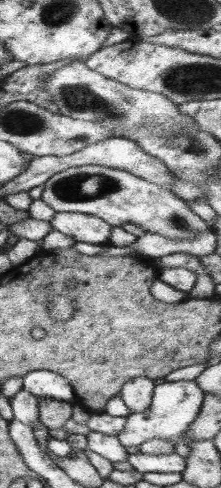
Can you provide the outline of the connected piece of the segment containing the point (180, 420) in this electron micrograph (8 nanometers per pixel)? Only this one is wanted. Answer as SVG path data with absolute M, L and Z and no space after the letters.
M195 380L165 381L154 388L150 407L145 412L130 413L126 417L125 428L117 435L117 438L125 448L127 446L139 446L152 438L172 440L174 452L183 458L187 458L191 454L192 448L190 446L195 440L186 441L184 434L186 434L186 428L191 426L197 418L203 399L204 392Z

